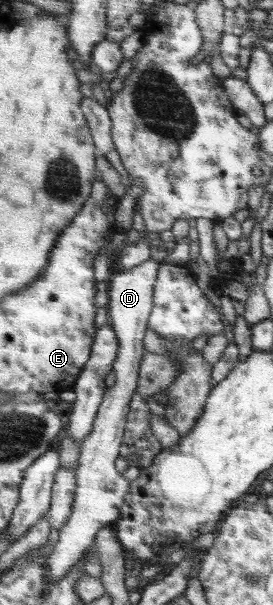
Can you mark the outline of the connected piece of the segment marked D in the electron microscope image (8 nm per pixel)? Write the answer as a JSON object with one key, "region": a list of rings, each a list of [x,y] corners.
{"region":[[[148,259],[132,269],[114,272],[109,278],[108,318],[110,327],[119,343],[116,361],[112,365],[112,374],[116,382],[107,388],[98,415],[95,417],[95,428],[86,437],[79,451],[78,467],[75,469],[77,483],[72,500],[72,511],[66,523],[59,529],[59,539],[47,560],[44,580],[51,584],[62,579],[68,569],[72,569],[84,550],[95,543],[95,537],[107,524],[115,524],[119,519],[120,508],[128,494],[129,480],[116,470],[114,461],[119,456],[119,449],[125,433],[129,404],[137,388],[139,366],[144,353],[144,335],[148,328],[148,319],[153,307],[155,281],[161,261]]]}

